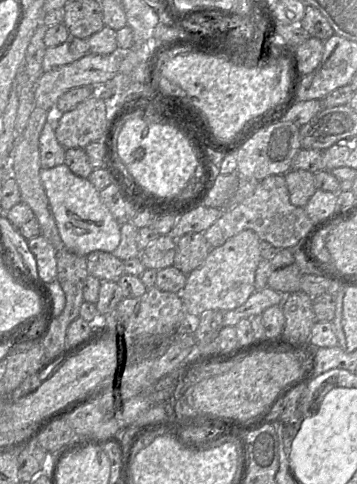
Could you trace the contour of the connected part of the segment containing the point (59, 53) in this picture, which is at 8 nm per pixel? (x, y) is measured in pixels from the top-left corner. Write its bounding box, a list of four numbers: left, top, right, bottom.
[42,36,90,72]

